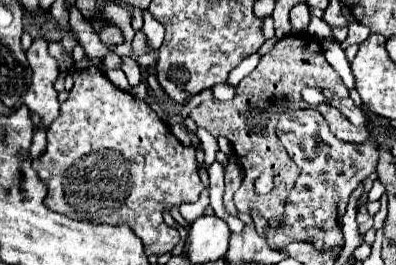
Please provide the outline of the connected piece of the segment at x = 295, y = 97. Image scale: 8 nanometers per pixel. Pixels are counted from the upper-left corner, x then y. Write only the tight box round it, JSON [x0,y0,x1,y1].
[191,34,349,222]

